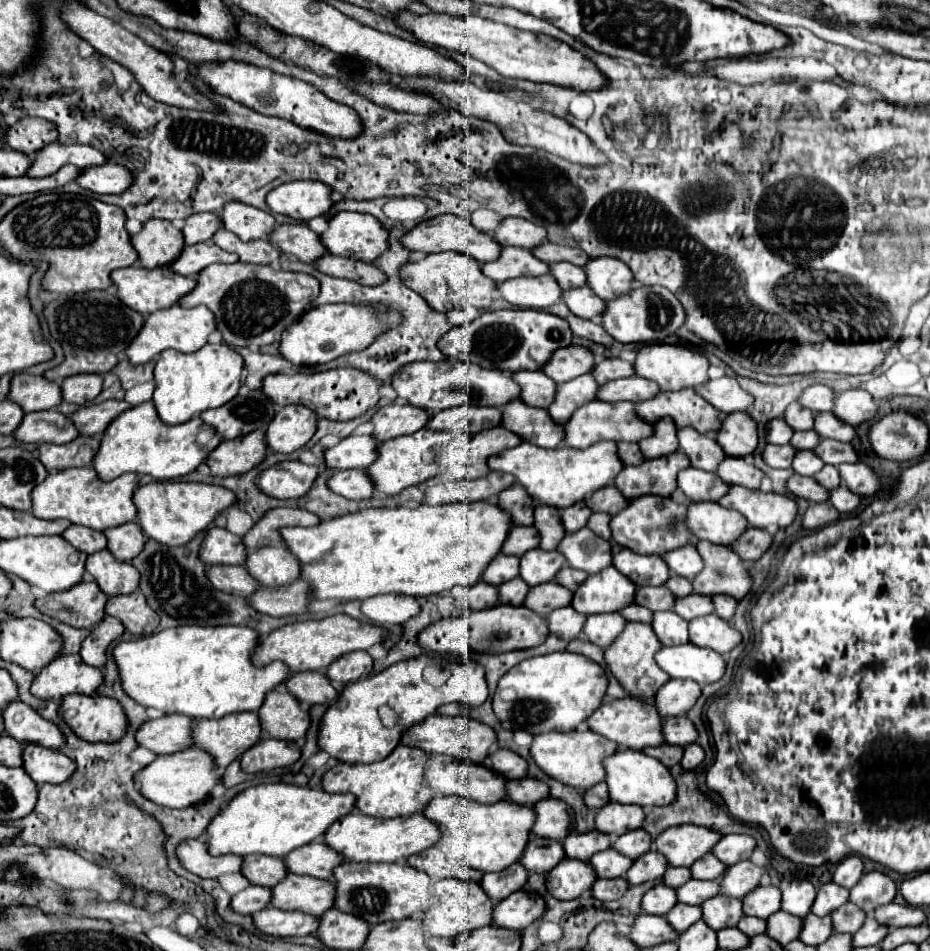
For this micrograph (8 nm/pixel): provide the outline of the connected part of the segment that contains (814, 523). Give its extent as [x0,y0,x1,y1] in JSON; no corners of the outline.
[802,503,840,531]

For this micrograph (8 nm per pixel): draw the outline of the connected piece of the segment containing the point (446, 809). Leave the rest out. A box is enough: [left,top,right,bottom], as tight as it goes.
[422,795,534,873]

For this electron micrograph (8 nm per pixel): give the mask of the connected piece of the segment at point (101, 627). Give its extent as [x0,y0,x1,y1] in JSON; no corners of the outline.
[80,617,124,667]

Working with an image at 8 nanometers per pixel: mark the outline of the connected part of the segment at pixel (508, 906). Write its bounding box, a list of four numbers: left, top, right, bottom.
[492,891,544,931]

